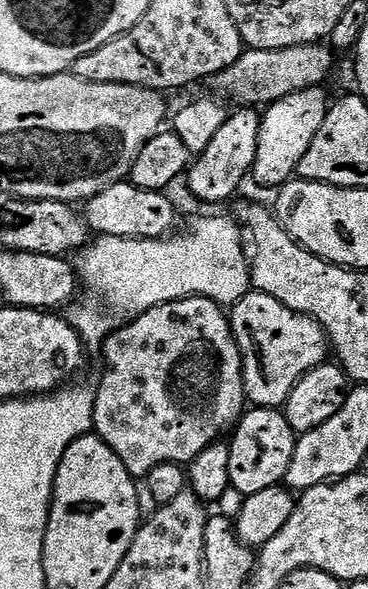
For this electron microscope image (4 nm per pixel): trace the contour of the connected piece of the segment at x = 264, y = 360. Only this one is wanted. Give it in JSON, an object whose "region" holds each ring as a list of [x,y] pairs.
{"region":[[[251,292],[235,304],[229,311],[230,327],[242,353],[242,379],[246,381],[247,399],[258,408],[285,407],[292,388],[312,368],[322,365],[328,358],[328,339],[320,323],[314,319],[280,304],[267,294]]]}

